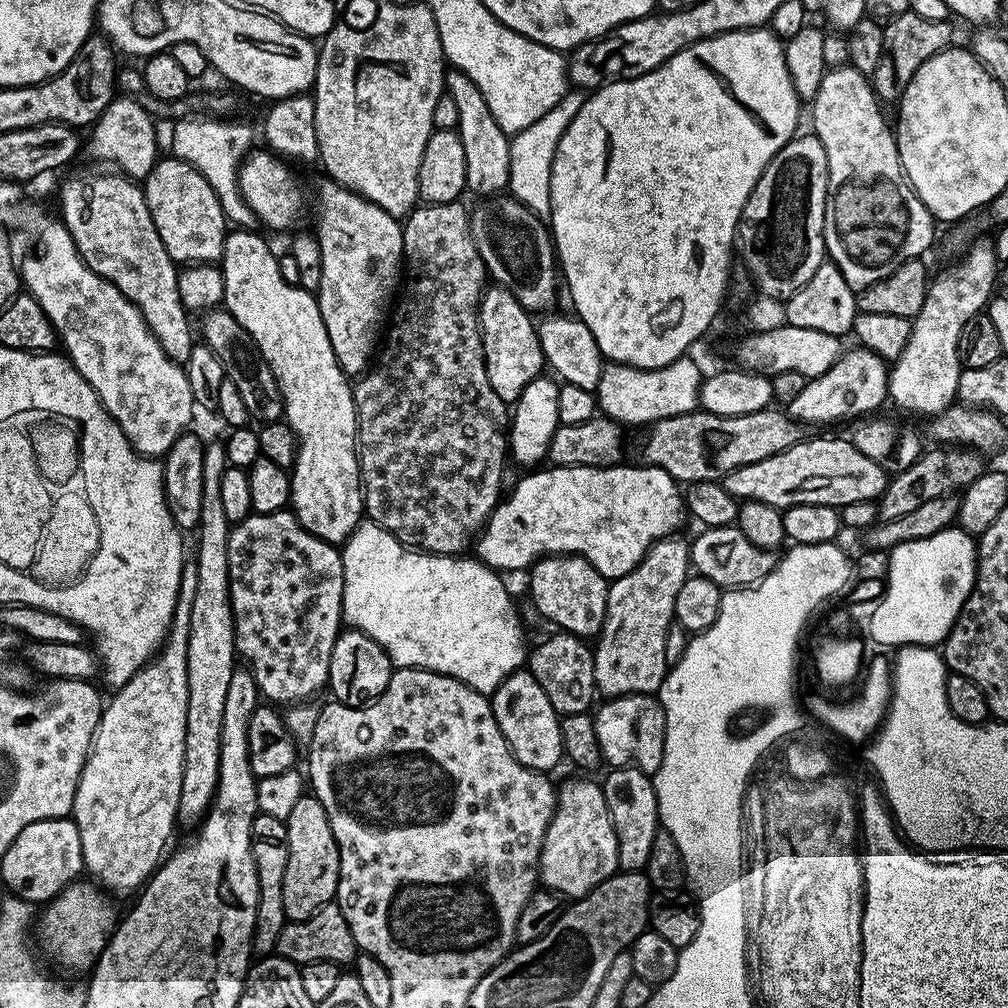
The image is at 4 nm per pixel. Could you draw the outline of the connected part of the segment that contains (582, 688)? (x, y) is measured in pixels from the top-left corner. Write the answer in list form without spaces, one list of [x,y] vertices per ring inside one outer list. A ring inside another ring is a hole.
[[[557,631],[556,636],[548,636],[536,649],[531,649],[526,660],[527,671],[532,673],[538,686],[546,690],[546,698],[550,698],[550,706],[560,716],[569,716],[579,712],[588,712],[593,707],[592,699],[597,699],[598,693],[594,682],[593,649],[588,648],[583,639],[571,632]]]

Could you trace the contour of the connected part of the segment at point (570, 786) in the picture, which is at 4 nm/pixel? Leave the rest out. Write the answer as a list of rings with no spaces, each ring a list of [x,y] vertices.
[[[592,778],[568,780],[556,793],[556,812],[544,835],[538,880],[561,897],[588,895],[596,885],[618,872],[618,842],[606,806],[603,787]]]

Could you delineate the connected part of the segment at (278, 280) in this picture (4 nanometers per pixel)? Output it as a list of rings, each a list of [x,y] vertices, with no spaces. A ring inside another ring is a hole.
[[[232,230],[224,238],[224,255],[219,261],[218,267],[224,274],[224,302],[223,307],[237,320],[240,325],[248,331],[256,349],[260,351],[260,357],[267,362],[274,378],[278,382],[280,397],[284,403],[283,419],[292,428],[292,433],[296,435],[297,450],[296,461],[290,469],[290,479],[292,481],[292,499],[290,501],[290,511],[296,515],[298,522],[310,534],[325,540],[327,544],[343,545],[344,541],[352,535],[352,532],[362,523],[364,511],[364,494],[360,487],[360,459],[356,457],[356,398],[350,377],[338,366],[338,358],[334,358],[334,346],[330,346],[330,334],[326,334],[326,322],[322,322],[319,299],[313,293],[307,292],[294,284],[287,284],[282,278],[280,261],[277,253],[272,253],[268,249],[266,241],[260,237],[261,233],[256,230]]]

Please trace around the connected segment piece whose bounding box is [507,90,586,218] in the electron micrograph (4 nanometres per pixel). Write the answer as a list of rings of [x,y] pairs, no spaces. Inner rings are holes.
[[[569,90],[538,122],[526,126],[526,130],[515,133],[510,140],[510,178],[507,191],[518,202],[525,204],[529,210],[541,218],[551,217],[550,206],[550,170],[554,166],[554,150],[558,150],[558,142],[562,142],[562,134],[566,134],[566,126],[574,122],[574,114],[582,110],[586,96],[583,91]]]

